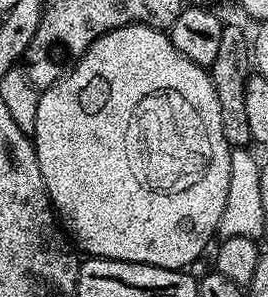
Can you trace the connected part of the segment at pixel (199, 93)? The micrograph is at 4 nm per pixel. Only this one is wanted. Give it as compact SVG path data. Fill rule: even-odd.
M123 25L96 39L60 81L40 92L33 144L58 220L70 240L80 250L84 249L84 254L183 271L206 251L211 236L214 238L218 234L221 211L225 211L225 195L229 195L232 146L227 144L225 131L221 131L221 106L217 103L210 72L193 63L193 59L185 59L164 30L148 25ZM159 85L171 85L171 89L183 89L187 97L195 97L195 105L203 109L203 121L207 121L207 137L211 137L211 145L215 145L211 169L207 169L203 185L195 185L191 193L179 193L179 197L143 193L143 189L131 181L127 161L119 157L119 149L123 149L123 125L127 125L131 105L143 97L143 89L159 89Z

